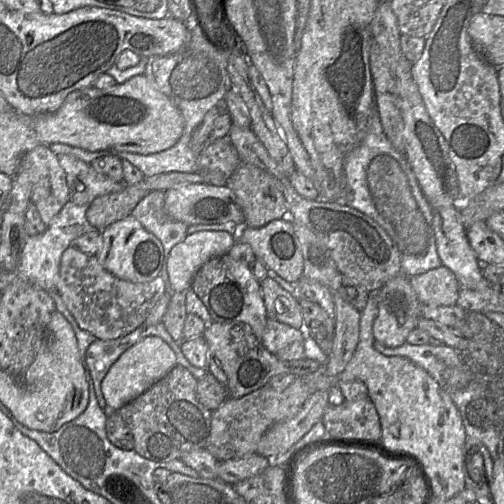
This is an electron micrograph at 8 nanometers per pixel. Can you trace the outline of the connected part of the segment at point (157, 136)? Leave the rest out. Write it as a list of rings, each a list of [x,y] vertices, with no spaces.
[[[142,74],[108,89],[75,90],[57,111],[30,117],[28,123],[40,144],[60,143],[90,152],[113,150],[148,155],[175,145],[182,136],[185,120],[172,101]]]

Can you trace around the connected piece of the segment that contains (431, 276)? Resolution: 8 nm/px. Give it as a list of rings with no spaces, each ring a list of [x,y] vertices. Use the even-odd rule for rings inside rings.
[[[443,265],[409,277],[409,282],[424,305],[453,306],[459,298],[460,284],[454,273]]]

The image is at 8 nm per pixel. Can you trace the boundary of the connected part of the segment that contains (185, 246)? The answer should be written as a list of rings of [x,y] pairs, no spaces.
[[[200,231],[187,235],[181,242],[172,247],[167,260],[171,295],[174,292],[190,289],[193,277],[202,264],[212,257],[228,253],[236,240],[236,237],[226,231]]]

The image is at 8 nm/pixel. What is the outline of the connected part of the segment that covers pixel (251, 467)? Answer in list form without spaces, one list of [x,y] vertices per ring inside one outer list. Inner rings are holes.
[[[256,453],[239,459],[218,461],[217,478],[227,484],[236,483],[263,472],[270,460]]]

